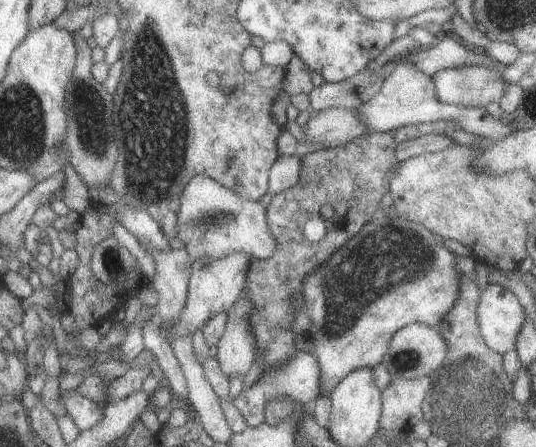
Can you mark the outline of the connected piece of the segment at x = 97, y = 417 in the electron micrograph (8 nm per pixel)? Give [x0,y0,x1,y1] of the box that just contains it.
[60,389,103,431]

